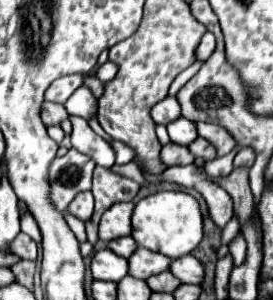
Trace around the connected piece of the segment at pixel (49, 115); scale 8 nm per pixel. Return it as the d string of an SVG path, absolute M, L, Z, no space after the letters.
M43 102L43 110L41 110L41 118L45 126L53 126L59 124L61 120L65 120L69 114L65 110L63 104L55 104L55 102Z

